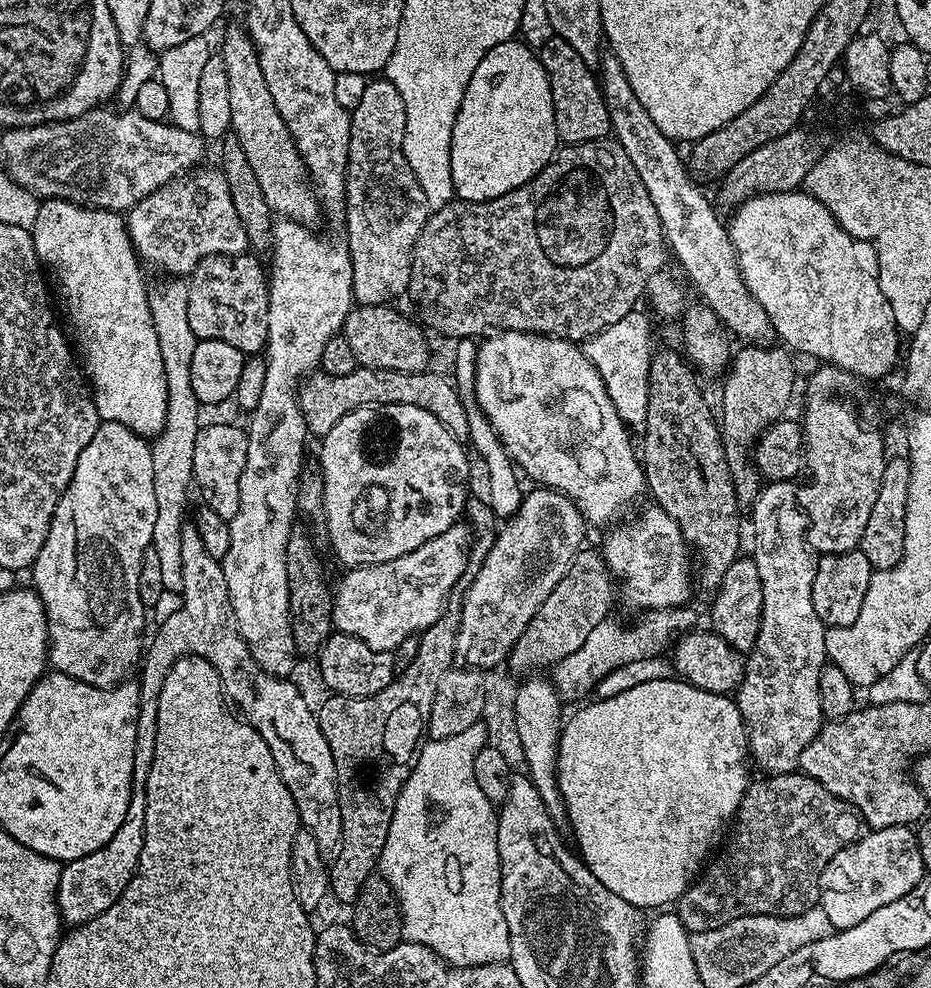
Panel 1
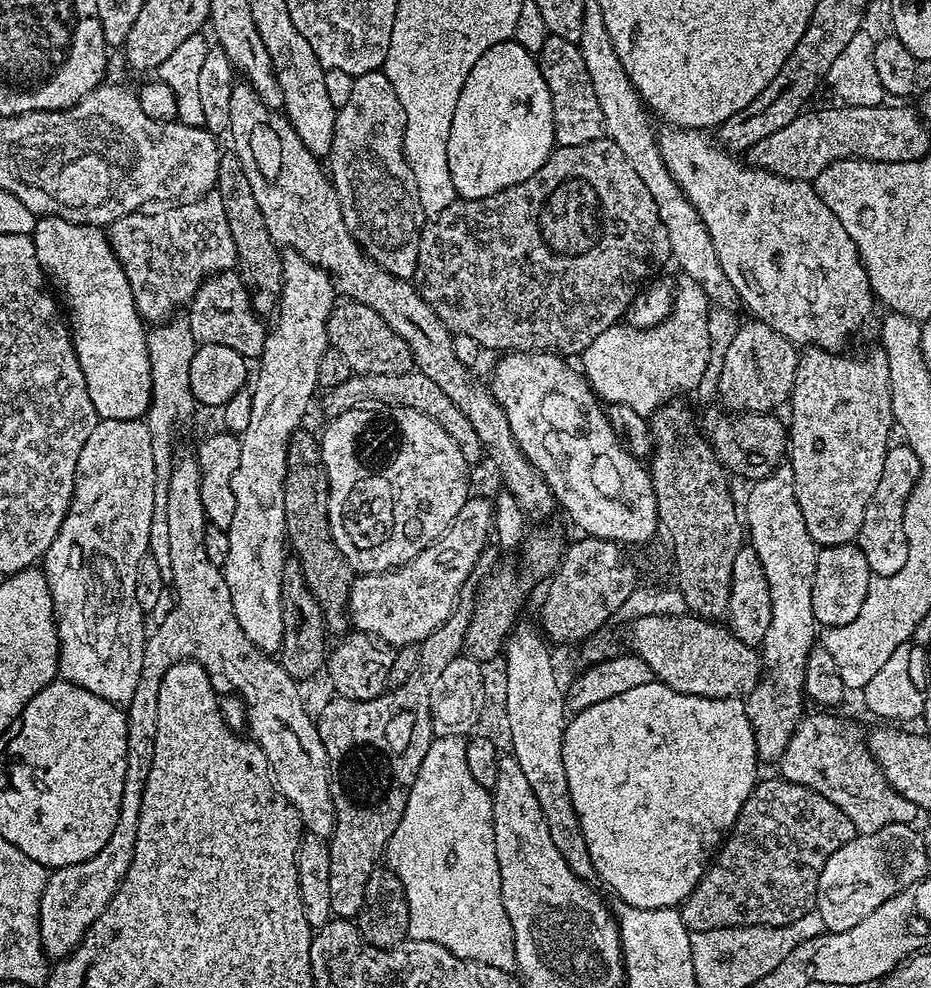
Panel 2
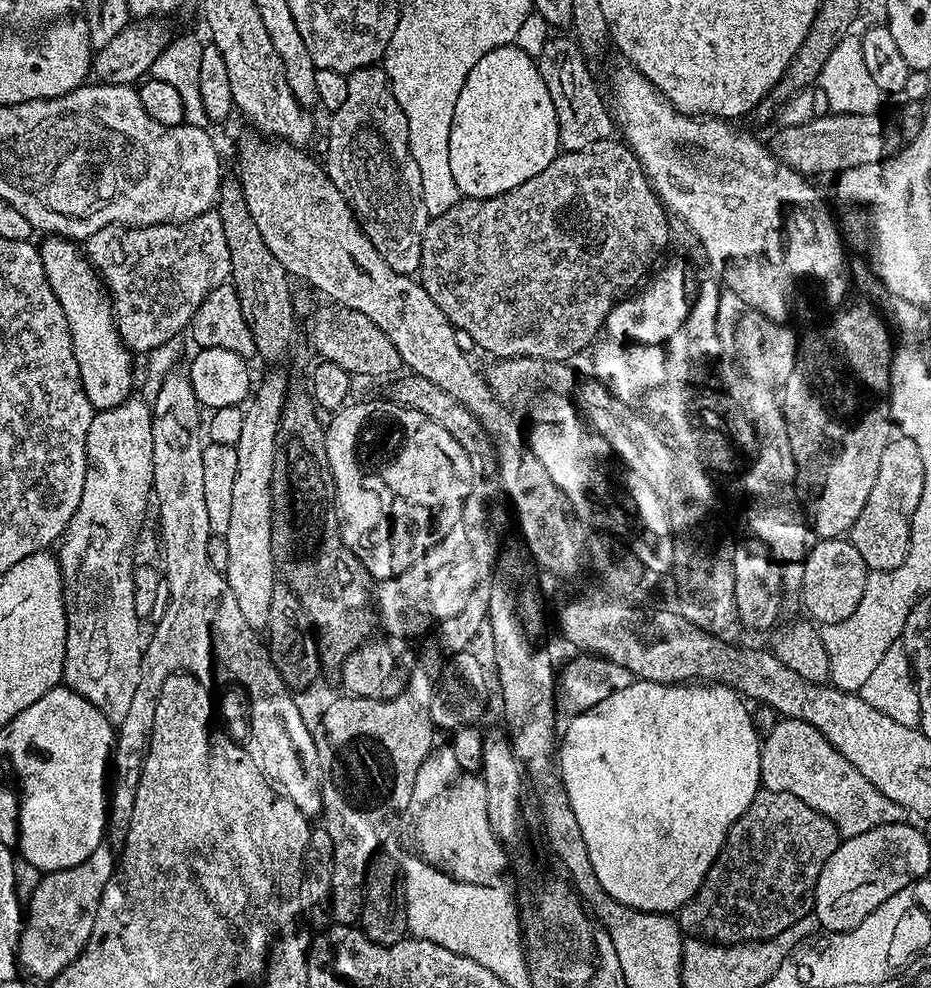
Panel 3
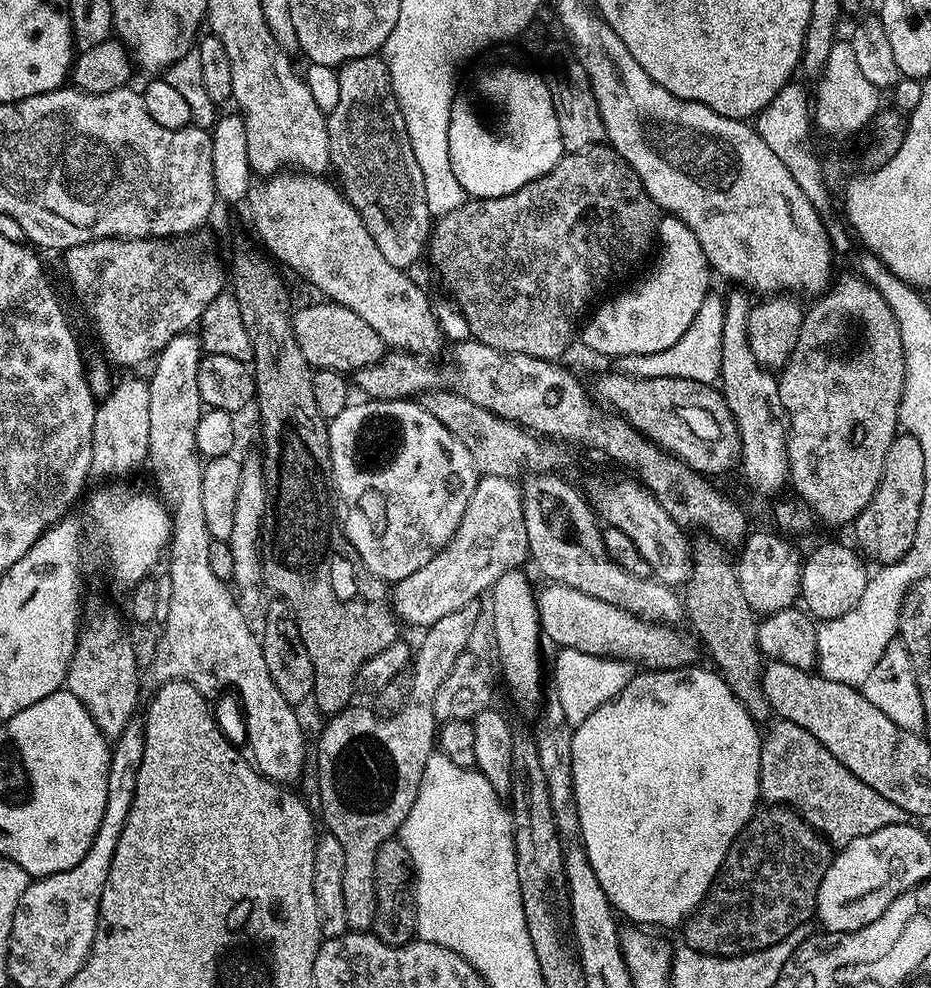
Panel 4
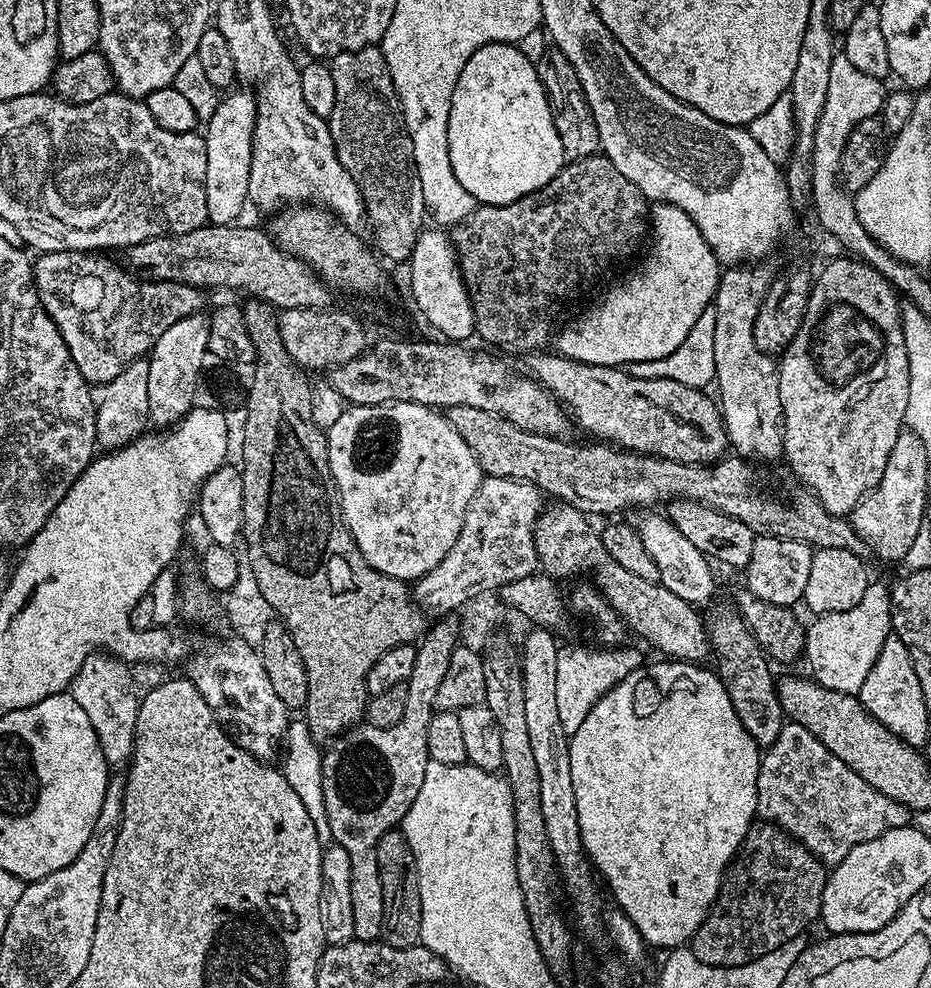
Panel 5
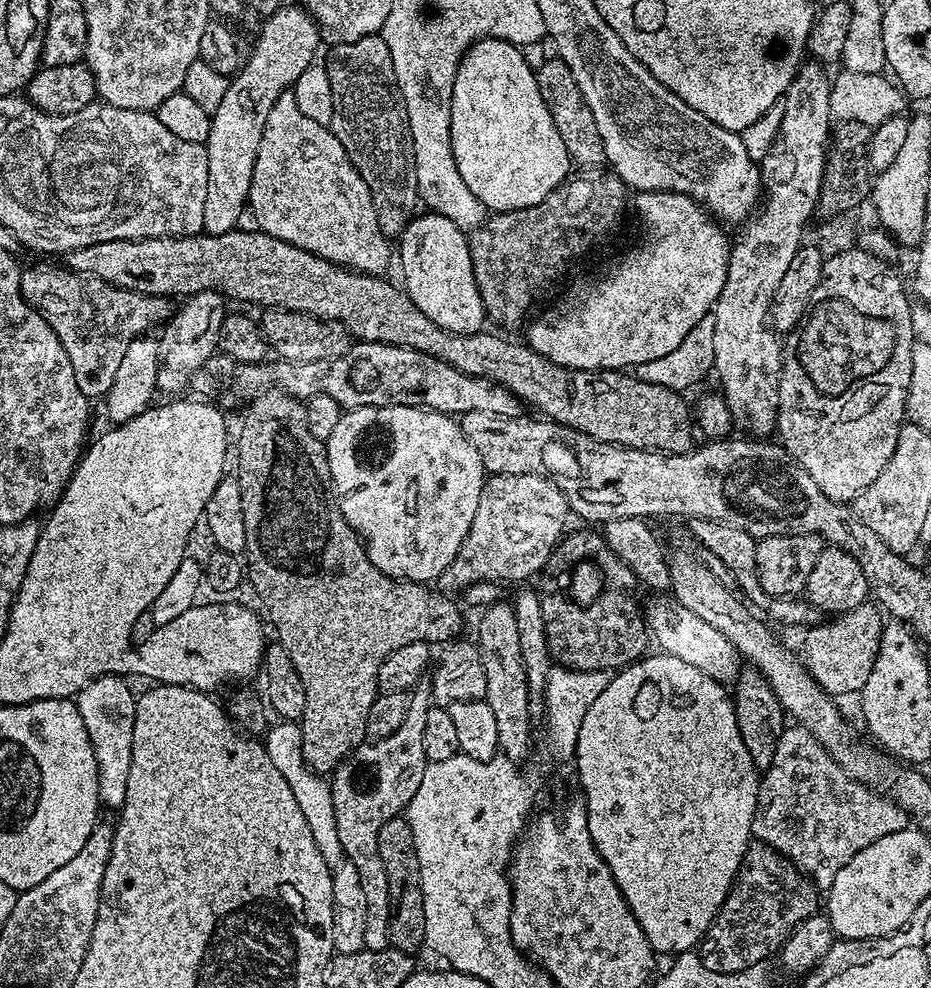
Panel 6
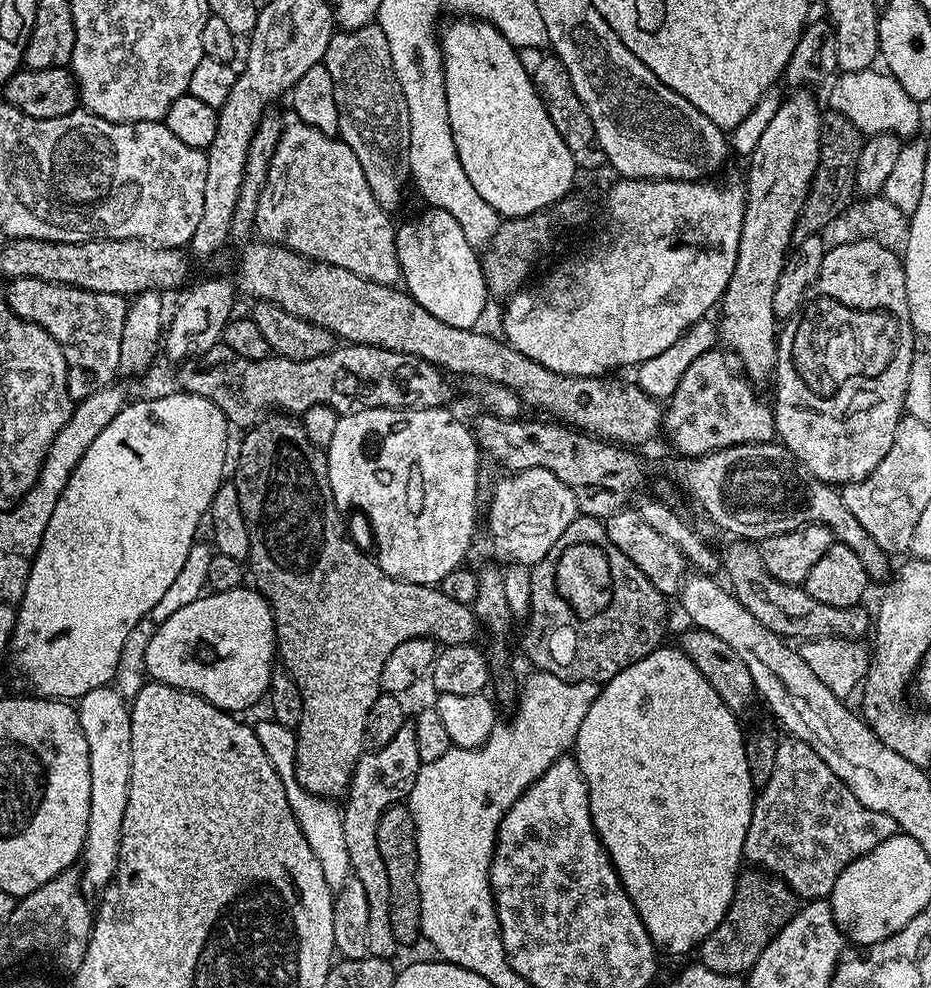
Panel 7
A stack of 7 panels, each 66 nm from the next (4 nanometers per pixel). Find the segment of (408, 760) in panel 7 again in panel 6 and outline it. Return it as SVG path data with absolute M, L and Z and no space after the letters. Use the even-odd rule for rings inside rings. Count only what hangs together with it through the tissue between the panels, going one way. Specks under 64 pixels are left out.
M417 687L408 700L405 718L394 734L381 740L357 744L351 756L330 773L334 822L338 822L338 842L342 842L346 859L354 862L358 870L358 882L362 886L362 942L369 952L389 947L387 919L390 918L390 886L386 882L382 858L378 858L376 853L378 830L382 830L390 818L401 815L407 809L410 798L418 794L418 786L422 786L422 774L426 767L422 750L422 726L426 726L429 707L429 689Z

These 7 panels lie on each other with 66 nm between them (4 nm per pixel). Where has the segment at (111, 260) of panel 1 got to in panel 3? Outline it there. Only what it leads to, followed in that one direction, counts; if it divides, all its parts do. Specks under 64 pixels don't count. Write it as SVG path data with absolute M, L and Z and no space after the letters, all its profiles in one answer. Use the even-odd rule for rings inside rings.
M49 235L41 239L38 247L46 278L66 314L68 329L72 335L74 358L78 362L78 374L82 378L82 390L90 398L93 409L103 410L118 406L133 395L133 353L124 347L124 339L116 328L112 315L110 293L91 261L73 241L63 236Z

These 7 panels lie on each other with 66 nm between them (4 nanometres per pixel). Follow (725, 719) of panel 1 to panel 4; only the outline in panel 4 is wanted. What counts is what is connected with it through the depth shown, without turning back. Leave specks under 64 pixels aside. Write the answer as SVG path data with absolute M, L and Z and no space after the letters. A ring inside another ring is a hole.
M698 667L637 671L620 694L604 705L598 706L573 731L573 794L581 822L581 838L584 840L585 852L613 909L636 926L655 926L660 929L672 928L675 924L676 927L683 925L684 921L696 911L696 907L704 901L704 895L710 890L730 846L752 820L758 808L756 800L761 799L762 732L756 729L759 728L757 721L750 718L750 714L742 706L740 699L732 693L719 671L711 667L708 667L709 669Z

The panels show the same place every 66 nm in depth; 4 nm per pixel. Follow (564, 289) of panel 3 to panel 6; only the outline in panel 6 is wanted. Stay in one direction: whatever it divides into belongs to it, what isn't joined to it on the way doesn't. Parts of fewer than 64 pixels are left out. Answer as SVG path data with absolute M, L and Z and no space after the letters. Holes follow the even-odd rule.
M585 167L583 170L577 171L575 174L568 176L556 189L546 194L544 200L538 202L537 205L532 205L524 209L512 209L509 212L497 212L489 215L483 224L471 229L470 235L467 237L470 252L470 262L473 263L473 270L471 272L471 281L478 286L478 292L481 295L484 304L484 315L489 321L496 323L497 329L502 328L516 328L520 323L525 323L524 315L534 308L536 304L532 299L532 292L536 292L536 288L540 288L540 284L548 284L548 276L556 276L556 272L560 272L560 268L564 268L564 264L577 263L579 256L584 256L620 219L624 216L624 207L626 209L630 204L630 189L628 185L620 181L619 176L615 172L609 170L607 167Z

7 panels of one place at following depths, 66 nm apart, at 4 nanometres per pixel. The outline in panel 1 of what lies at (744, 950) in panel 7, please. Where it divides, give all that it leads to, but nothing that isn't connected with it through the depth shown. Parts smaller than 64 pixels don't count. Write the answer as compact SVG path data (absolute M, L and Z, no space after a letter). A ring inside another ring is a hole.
M799 770L768 774L763 778L765 780L753 779L749 783L722 847L680 896L678 915L690 934L726 926L726 922L734 922L734 918L743 916L802 914L817 903L820 876L830 858L862 835L860 813L842 798L830 794L822 782Z

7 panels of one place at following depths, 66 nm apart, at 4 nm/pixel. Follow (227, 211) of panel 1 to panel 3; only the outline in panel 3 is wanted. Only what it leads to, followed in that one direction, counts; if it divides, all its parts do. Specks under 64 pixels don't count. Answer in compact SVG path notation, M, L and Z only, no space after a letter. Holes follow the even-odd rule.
M216 210L203 212L193 220L151 224L145 228L134 228L127 224L102 226L102 230L89 236L82 246L110 293L112 315L124 339L124 347L136 354L150 353L168 340L179 337L179 332L191 325L198 306L202 306L210 290L230 280L230 249L226 244L225 231L222 230L222 219Z

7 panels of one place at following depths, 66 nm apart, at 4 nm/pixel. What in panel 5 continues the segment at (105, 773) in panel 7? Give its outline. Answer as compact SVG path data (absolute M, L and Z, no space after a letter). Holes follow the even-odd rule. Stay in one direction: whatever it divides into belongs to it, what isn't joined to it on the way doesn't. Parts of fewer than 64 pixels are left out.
M93 654L82 662L78 674L70 685L70 694L86 710L94 734L102 746L102 754L109 766L127 765L132 759L132 745L136 739L136 723L141 697L136 696L136 684L132 681L133 669L125 661L111 654Z

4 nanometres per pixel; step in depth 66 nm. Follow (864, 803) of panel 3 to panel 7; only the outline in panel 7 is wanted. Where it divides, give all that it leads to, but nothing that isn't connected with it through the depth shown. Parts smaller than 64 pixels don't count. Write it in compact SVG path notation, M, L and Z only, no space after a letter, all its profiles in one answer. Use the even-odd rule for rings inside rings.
M784 738L778 743L778 758L774 758L770 782L759 789L752 805L744 860L783 880L797 897L805 901L823 900L831 897L838 874L850 862L862 858L862 854L897 832L894 818L862 806L809 744Z

